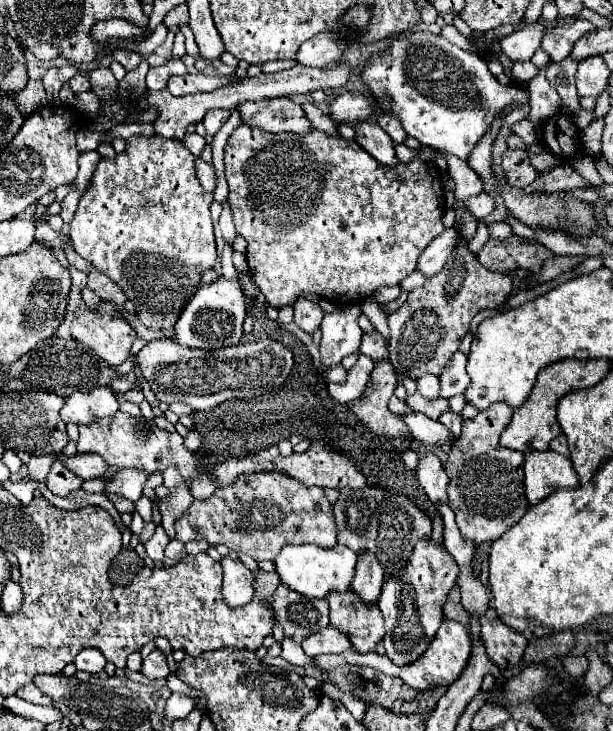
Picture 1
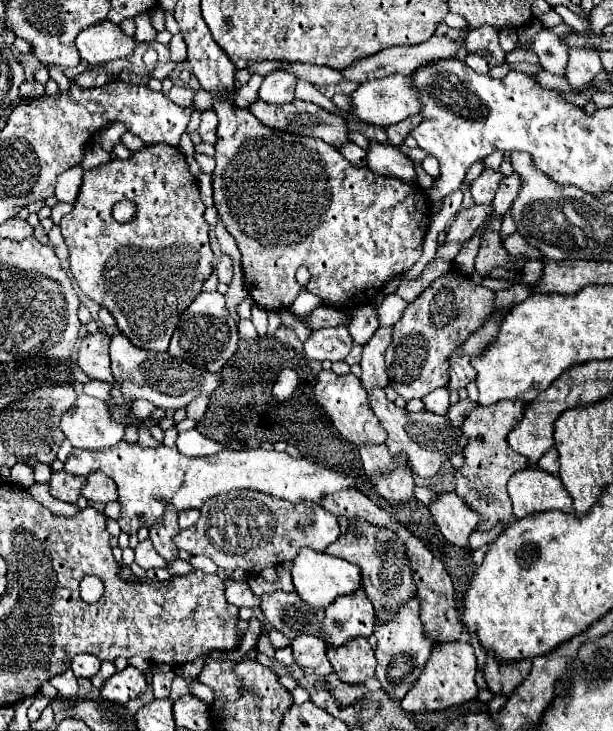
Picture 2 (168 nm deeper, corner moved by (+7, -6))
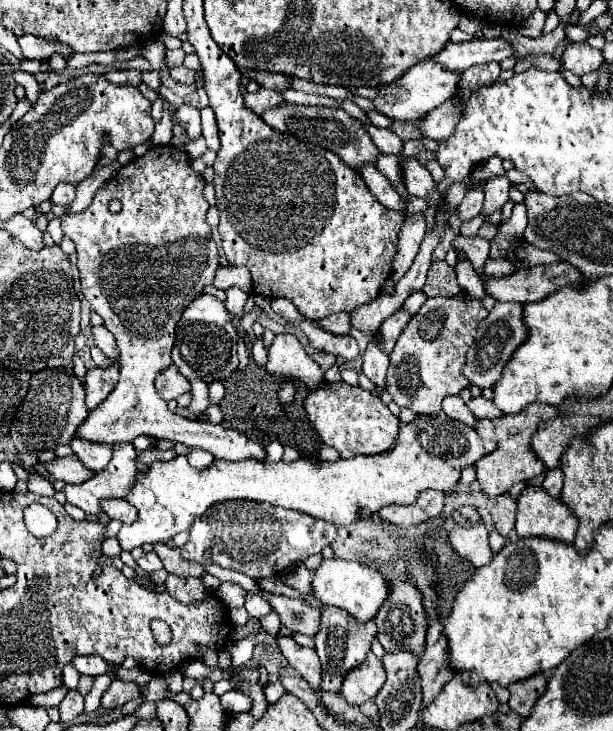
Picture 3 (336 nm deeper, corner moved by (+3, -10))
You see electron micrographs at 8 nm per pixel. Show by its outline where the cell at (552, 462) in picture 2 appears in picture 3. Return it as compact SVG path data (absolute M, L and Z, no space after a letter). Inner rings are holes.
M560 468L548 470L542 488L544 488L552 498L558 498L558 496L560 496L560 490L562 490L562 478L564 478L564 474L562 474Z

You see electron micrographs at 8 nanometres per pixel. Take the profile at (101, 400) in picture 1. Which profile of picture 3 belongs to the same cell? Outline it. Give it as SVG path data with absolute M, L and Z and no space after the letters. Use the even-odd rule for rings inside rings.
M72 438L70 446L74 454L80 458L80 462L84 462L84 466L88 466L88 470L94 472L102 472L112 458L112 446L108 444L94 444L94 442L84 442L80 438Z

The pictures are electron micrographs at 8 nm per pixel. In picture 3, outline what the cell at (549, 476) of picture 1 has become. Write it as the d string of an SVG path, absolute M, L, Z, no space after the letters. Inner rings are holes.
M528 486L518 496L516 510L516 536L518 538L548 538L564 544L574 542L578 520L556 498L548 496L542 488Z

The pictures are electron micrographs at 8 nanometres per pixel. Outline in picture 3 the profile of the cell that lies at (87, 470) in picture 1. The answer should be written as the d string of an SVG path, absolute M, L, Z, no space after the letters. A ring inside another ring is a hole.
M104 500L102 508L110 518L120 520L122 524L132 524L138 518L136 508L132 504L128 504L126 500Z

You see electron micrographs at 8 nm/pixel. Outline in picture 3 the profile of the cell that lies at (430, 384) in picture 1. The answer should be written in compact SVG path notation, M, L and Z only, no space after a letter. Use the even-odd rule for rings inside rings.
M448 396L448 398L444 398L444 402L442 402L442 410L446 412L448 418L452 418L452 420L460 420L460 422L468 424L470 428L474 428L476 422L478 422L476 416L468 410L468 406L464 404L464 400L462 400L460 396Z

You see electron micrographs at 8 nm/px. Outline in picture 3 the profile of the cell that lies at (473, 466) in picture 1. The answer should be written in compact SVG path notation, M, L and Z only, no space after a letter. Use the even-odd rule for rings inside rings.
M530 404L526 410L522 410L520 414L506 414L502 418L494 418L494 420L478 420L476 424L476 432L486 438L486 440L494 440L498 442L498 448L480 458L476 462L476 472L478 472L478 484L482 486L482 490L486 494L500 496L504 492L508 492L516 482L522 480L530 480L536 478L544 472L544 462L536 456L536 452L532 450L532 434L538 430L540 422L544 420L552 420L556 416L560 416L560 408L556 406L548 406L548 404Z

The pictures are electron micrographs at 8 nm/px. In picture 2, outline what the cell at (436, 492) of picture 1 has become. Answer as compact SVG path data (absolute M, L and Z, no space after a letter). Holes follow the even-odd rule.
M454 492L438 494L428 508L444 538L454 546L468 548L468 536L478 524L478 514L470 510Z

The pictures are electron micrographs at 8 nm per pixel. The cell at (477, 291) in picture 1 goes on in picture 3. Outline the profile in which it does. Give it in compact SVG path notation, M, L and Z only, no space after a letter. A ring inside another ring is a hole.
M460 294L456 298L428 298L426 304L420 308L420 312L408 322L404 332L400 334L392 354L390 354L390 366L386 374L386 390L390 392L392 400L400 408L410 408L414 414L438 414L442 408L442 400L450 394L460 394L462 388L470 388L472 384L462 374L466 352L470 344L474 342L476 326L480 320L486 318L486 310L482 302L470 298L468 294Z

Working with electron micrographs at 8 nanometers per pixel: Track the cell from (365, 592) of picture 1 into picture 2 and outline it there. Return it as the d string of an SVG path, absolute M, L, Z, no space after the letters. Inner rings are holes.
M356 590L356 594L348 594L344 598L336 598L332 606L324 610L324 628L320 638L330 644L344 644L358 636L370 636L374 630L374 610L372 602L368 602L368 596L362 590Z

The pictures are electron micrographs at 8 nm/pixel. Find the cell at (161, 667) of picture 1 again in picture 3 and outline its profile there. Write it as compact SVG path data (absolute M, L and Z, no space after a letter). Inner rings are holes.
M114 680L108 690L102 694L102 700L100 700L100 706L104 710L114 710L118 706L122 706L124 702L132 700L132 698L138 698L142 692L140 692L140 686L136 684L130 684L130 682L122 682L122 680Z

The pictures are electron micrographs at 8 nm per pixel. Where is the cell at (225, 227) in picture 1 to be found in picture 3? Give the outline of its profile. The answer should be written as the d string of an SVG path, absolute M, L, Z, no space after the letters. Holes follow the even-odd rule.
M232 286L232 288L228 288L226 290L226 308L228 308L228 312L232 314L232 316L236 316L236 318L242 318L246 312L244 312L244 304L246 304L246 300L248 300L248 292L244 292L244 290L240 290L238 286Z

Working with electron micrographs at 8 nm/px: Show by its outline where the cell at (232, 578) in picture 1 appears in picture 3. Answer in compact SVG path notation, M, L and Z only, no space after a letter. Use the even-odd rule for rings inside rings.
M248 594L244 606L252 618L262 618L262 616L272 612L272 606L268 606L268 600L258 596L258 594Z

